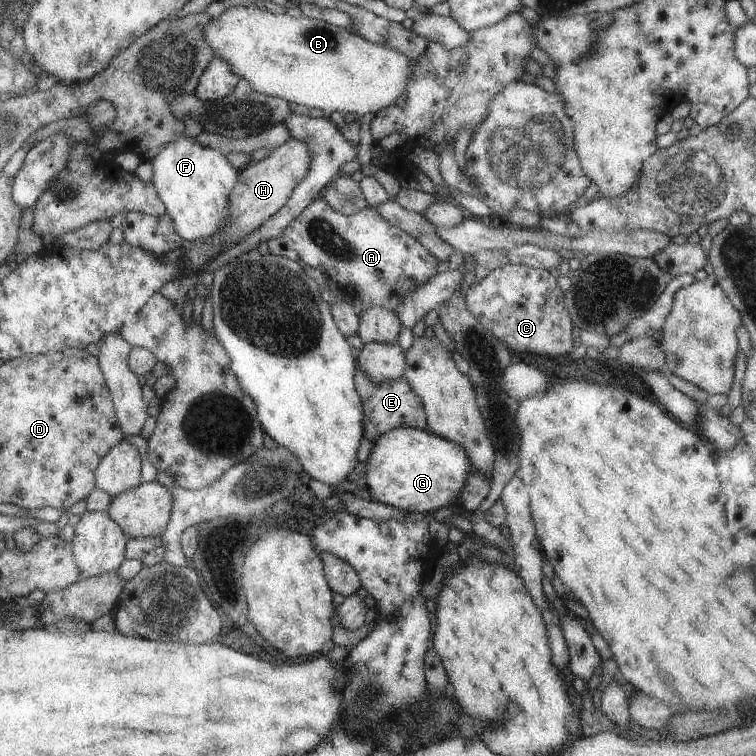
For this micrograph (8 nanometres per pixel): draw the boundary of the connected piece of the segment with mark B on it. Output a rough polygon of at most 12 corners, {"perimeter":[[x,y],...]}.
{"perimeter":[[235,5],[203,30],[257,93],[353,114],[393,104],[403,53]]}

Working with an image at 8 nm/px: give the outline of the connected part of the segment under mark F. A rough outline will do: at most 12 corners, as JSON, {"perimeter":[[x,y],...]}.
{"perimeter":[[180,134],[149,160],[184,243],[230,216],[238,176],[221,153]]}

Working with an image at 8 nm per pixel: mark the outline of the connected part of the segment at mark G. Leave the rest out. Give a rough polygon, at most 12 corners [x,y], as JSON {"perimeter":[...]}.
{"perimeter":[[397,427],[361,480],[406,513],[451,505],[472,470],[456,442]]}

